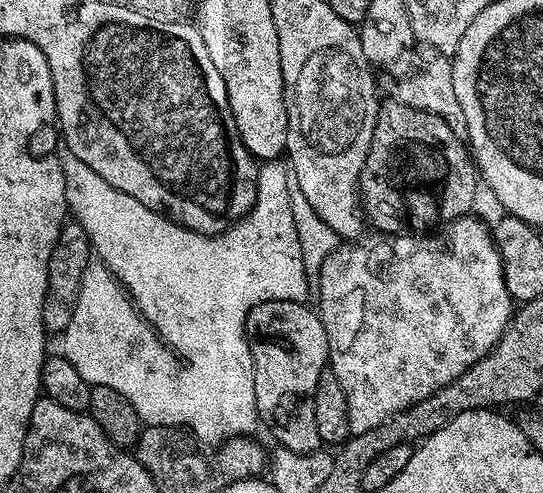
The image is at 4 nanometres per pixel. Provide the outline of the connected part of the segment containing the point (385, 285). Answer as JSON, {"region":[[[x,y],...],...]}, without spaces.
{"region":[[[468,214],[444,224],[430,234],[375,234],[372,240],[360,239],[358,242],[343,242],[333,249],[325,258],[320,270],[320,290],[317,295],[317,311],[323,317],[325,334],[327,335],[327,358],[329,367],[337,374],[341,382],[341,390],[345,390],[345,398],[349,402],[349,426],[352,433],[373,430],[381,426],[393,414],[421,402],[421,398],[429,398],[437,390],[449,386],[467,368],[471,368],[483,355],[490,352],[507,329],[513,315],[513,301],[503,273],[501,254],[493,239],[493,232],[475,217]]]}

